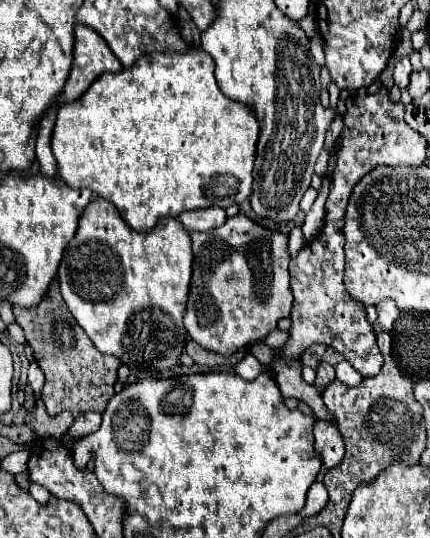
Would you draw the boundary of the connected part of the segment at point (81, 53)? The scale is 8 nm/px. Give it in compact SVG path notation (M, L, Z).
M78 23L74 27L74 37L74 63L64 87L64 101L78 99L102 73L122 71L108 43L92 27Z

